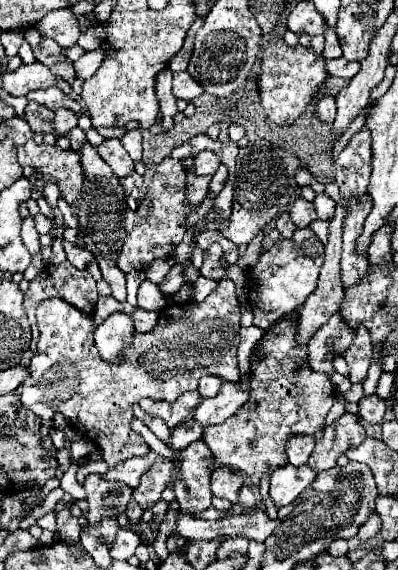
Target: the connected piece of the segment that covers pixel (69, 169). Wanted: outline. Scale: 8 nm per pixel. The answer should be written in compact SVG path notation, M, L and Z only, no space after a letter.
M33 139L17 147L21 165L33 165L43 177L55 177L63 199L73 205L83 195L83 167L75 151L63 151L59 145L37 145Z

